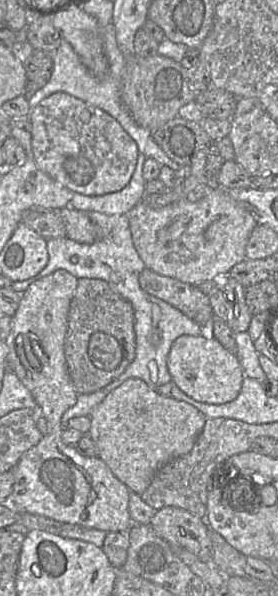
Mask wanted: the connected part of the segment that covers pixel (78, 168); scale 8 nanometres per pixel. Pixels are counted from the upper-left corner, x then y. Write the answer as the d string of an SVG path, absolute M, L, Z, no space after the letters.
M65 92L41 100L28 116L31 158L37 167L73 192L97 196L122 190L136 168L139 150L120 123L102 109Z

